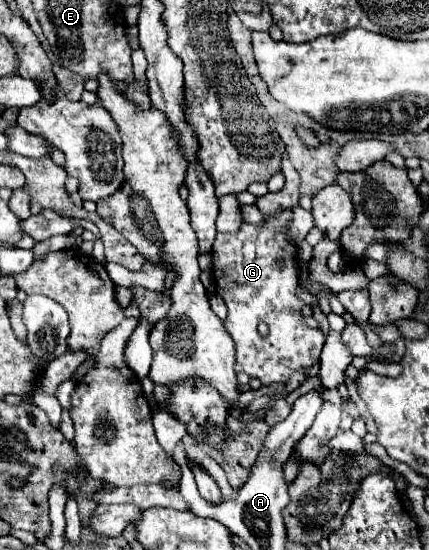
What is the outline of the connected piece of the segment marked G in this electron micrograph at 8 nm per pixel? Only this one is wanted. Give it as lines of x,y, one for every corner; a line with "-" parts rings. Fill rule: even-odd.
291,210
265,218
263,226
241,224
237,234
217,234
211,248
217,292
225,300
225,330
235,342
235,370
259,378
263,384
285,384
293,370
311,368
321,354
325,336
303,324
303,302
297,298
299,256
285,238
-
265,322
269,334
261,336
257,326

